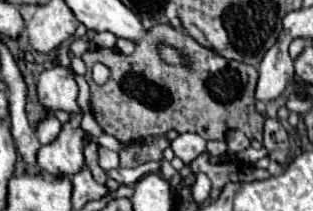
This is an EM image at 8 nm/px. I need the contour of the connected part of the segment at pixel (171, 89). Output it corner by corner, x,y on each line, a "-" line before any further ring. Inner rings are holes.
153,25
149,35
137,43
131,55
97,47
83,53
83,61
87,65
85,79
91,87
93,117
107,135
113,135
119,143
123,143
123,149
119,151
121,167
137,167
145,161
161,161
163,151
171,145
171,141
165,137
169,131
193,131
207,141
221,141
225,131
239,129
249,139
263,139
265,117
255,109
253,97
257,83
255,67
215,55
211,49
201,47
187,33
181,33
171,25
-
153,43
169,43
171,47
177,47
177,51
189,57
189,63
181,67
161,63
-
97,61
111,67
111,79
105,85
97,85
91,79
91,67
-
147,137
153,137
155,141
149,145
145,143

